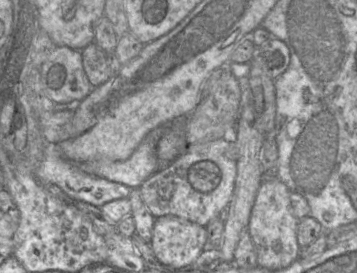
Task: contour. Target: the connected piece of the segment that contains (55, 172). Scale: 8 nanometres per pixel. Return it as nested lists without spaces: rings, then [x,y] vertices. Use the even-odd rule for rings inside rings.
[[[45,143],[44,158],[36,171],[36,177],[42,184],[58,186],[72,199],[87,202],[98,208],[113,200],[128,199],[132,190],[124,184],[97,177],[80,170],[77,164],[65,159],[59,150],[59,145],[53,143]]]

